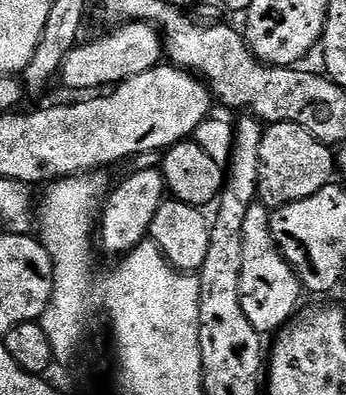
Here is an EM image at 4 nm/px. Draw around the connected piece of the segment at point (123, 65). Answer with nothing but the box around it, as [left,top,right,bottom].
[60,21,164,91]

